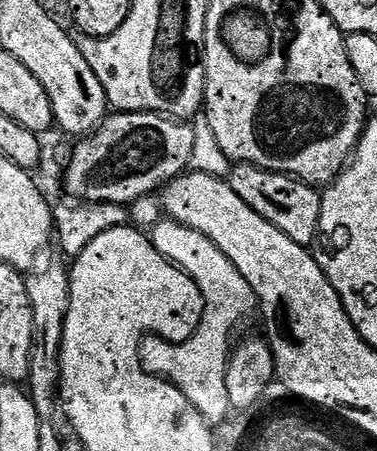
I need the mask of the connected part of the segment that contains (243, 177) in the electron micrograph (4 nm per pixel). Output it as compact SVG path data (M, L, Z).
M243 164L231 167L230 181L240 199L246 200L246 204L250 204L250 208L254 208L254 212L258 212L262 220L270 220L270 224L274 224L278 232L286 232L286 236L290 236L294 244L311 247L317 241L320 232L320 199L322 197L317 187L307 186L304 182L288 178L278 172Z

